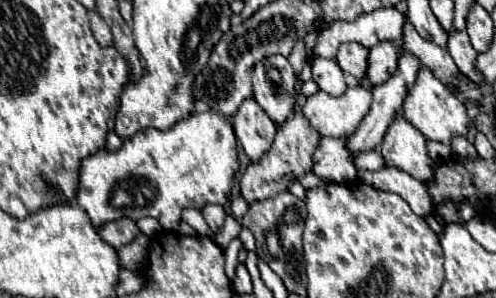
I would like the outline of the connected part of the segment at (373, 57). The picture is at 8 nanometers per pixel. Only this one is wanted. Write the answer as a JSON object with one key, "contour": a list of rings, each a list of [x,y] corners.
{"contour":[[[382,41],[376,47],[372,47],[368,53],[368,69],[360,85],[372,89],[372,87],[386,83],[390,75],[394,73],[394,65],[398,57],[400,57],[400,47],[396,43]]]}

